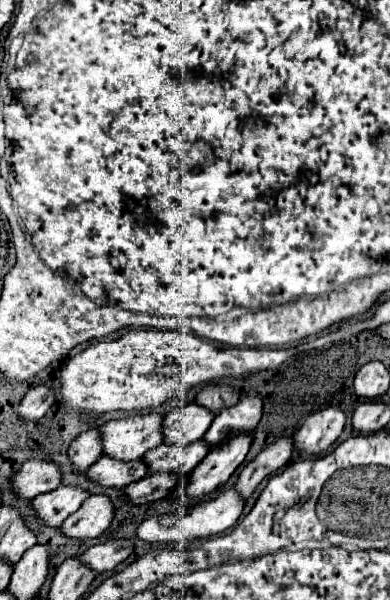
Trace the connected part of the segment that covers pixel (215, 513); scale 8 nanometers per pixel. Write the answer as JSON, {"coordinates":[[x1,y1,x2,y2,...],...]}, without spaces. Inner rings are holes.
{"coordinates":[[226,488,222,490,216,498,210,498,198,506,194,506,192,510,188,510,184,516,176,518,174,514,162,514,162,516,152,516,148,520,144,520,138,526,138,536,146,542,188,542,192,538,208,538,208,536,216,536,228,528,232,528,242,510,244,510,244,498,238,494,238,490]]}

